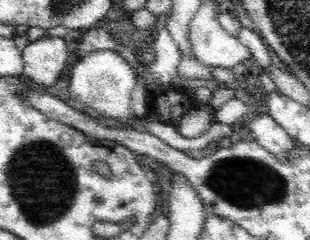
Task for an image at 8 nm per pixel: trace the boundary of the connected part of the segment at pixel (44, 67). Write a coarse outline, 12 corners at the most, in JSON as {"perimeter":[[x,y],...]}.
{"perimeter":[[47,36],[22,51],[23,74],[52,86],[68,62],[64,37]]}

